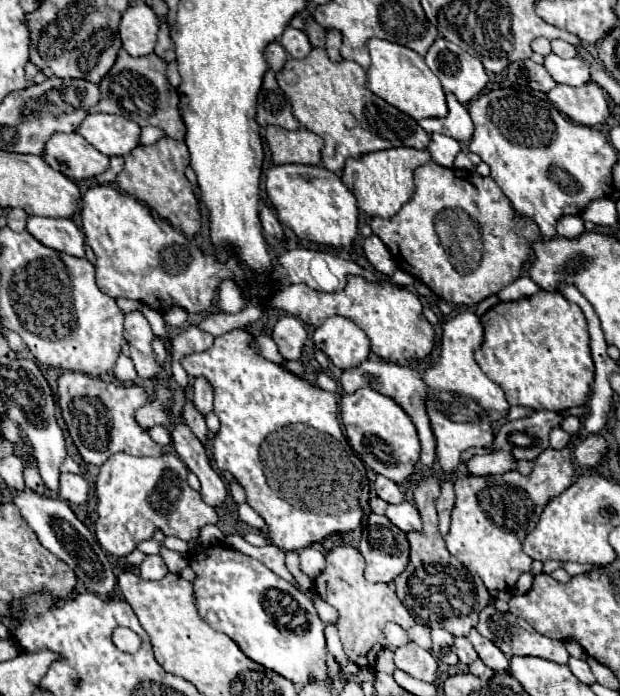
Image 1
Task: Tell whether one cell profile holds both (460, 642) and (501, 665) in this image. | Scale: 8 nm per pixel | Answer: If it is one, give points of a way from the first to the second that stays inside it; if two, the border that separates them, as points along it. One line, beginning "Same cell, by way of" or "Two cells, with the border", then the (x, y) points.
Two cells, with the border (467, 636), (467, 638), (470, 640), (470, 643), (474, 646), (474, 649), (476, 650), (476, 653), (478, 654), (479, 658)

